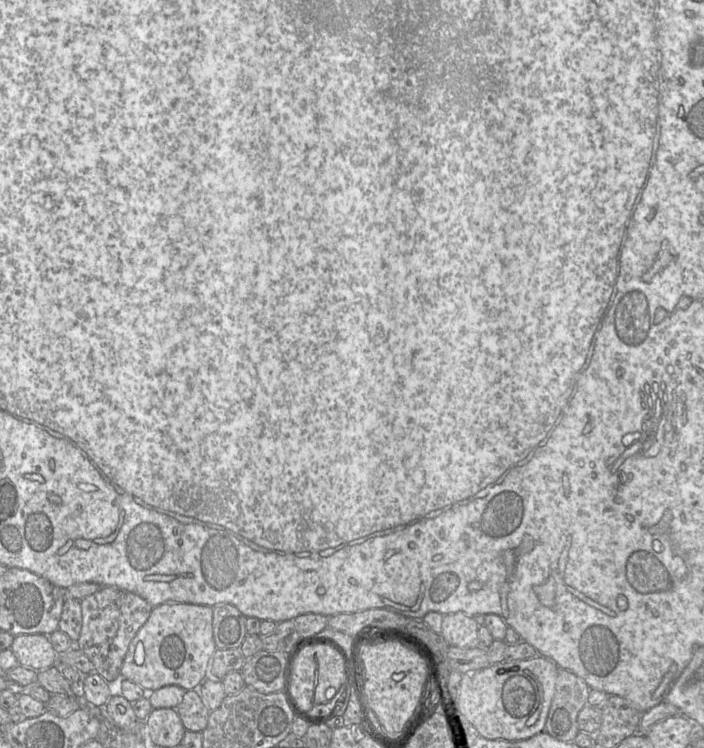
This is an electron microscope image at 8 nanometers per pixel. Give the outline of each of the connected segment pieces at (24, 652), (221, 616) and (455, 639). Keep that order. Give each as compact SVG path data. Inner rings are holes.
M21 634L15 636L10 647L19 666L28 667L37 673L53 667L58 653L49 637L44 634Z
M232 604L213 607L213 636L216 648L226 650L240 647L247 636L247 617Z
M463 612L443 617L441 635L450 646L473 648L478 646L480 620Z

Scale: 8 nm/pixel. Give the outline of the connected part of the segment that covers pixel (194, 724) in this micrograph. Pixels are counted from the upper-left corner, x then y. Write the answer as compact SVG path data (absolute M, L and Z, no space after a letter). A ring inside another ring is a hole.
M199 686L185 692L176 710L185 729L193 732L202 732L206 728L211 713L200 696Z

